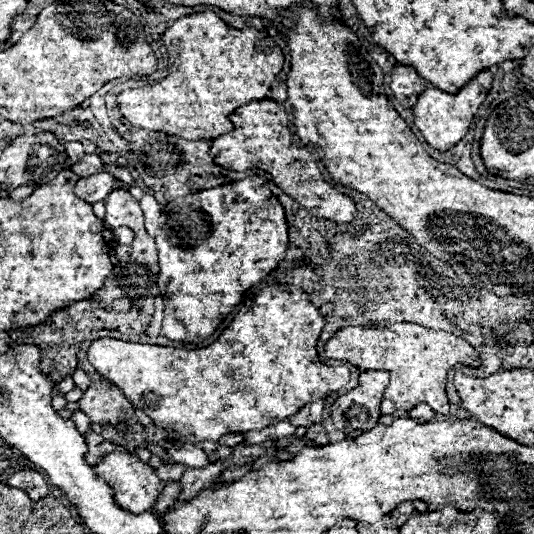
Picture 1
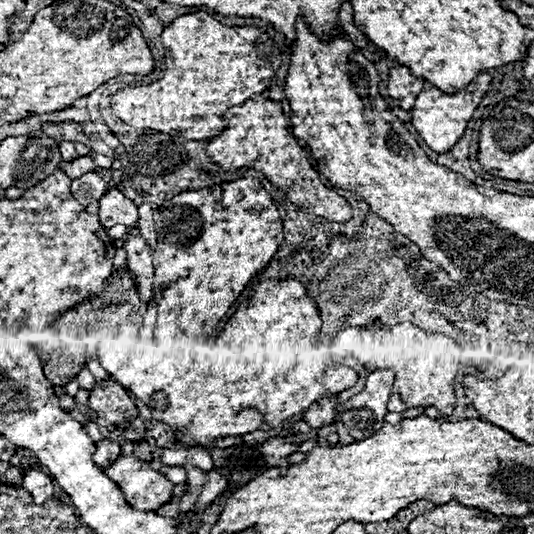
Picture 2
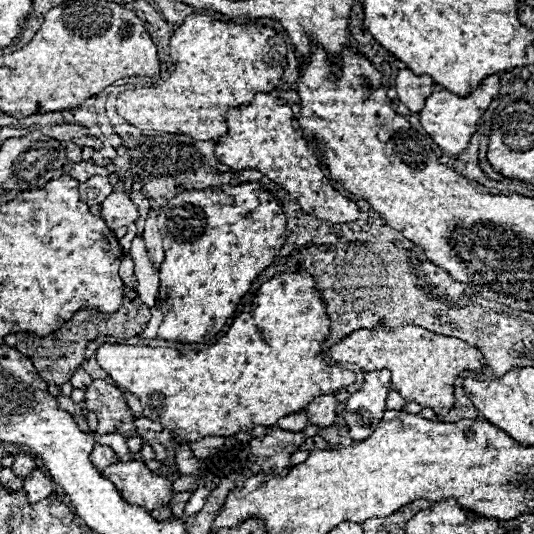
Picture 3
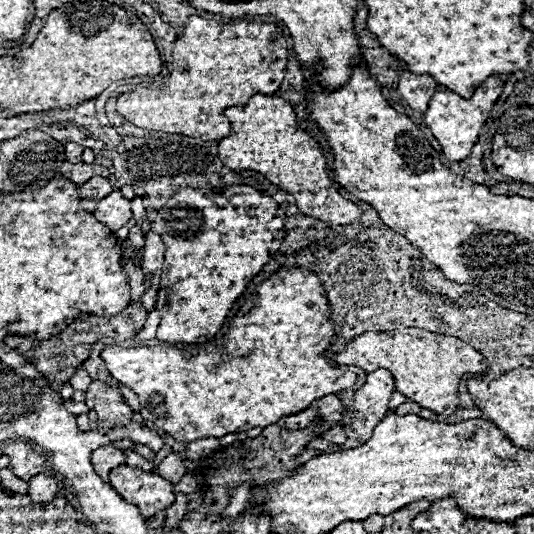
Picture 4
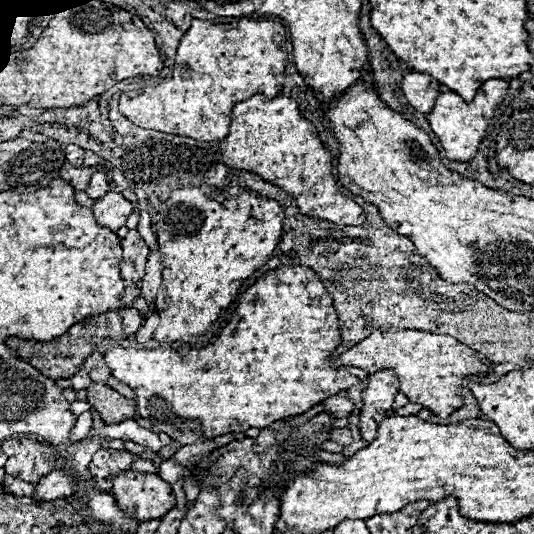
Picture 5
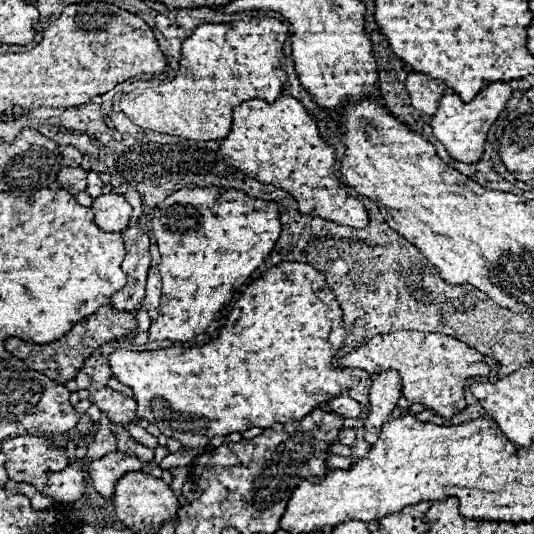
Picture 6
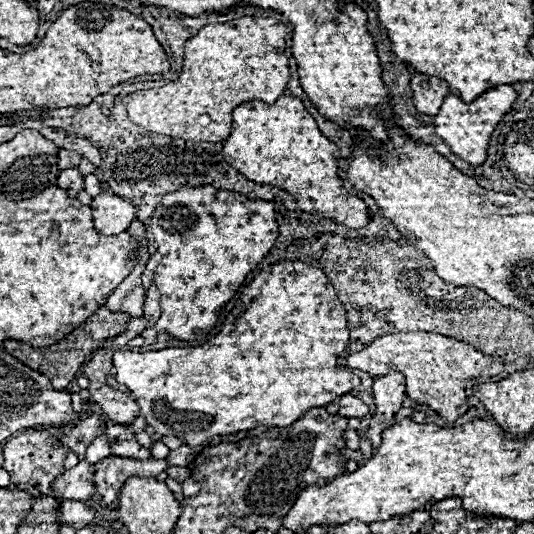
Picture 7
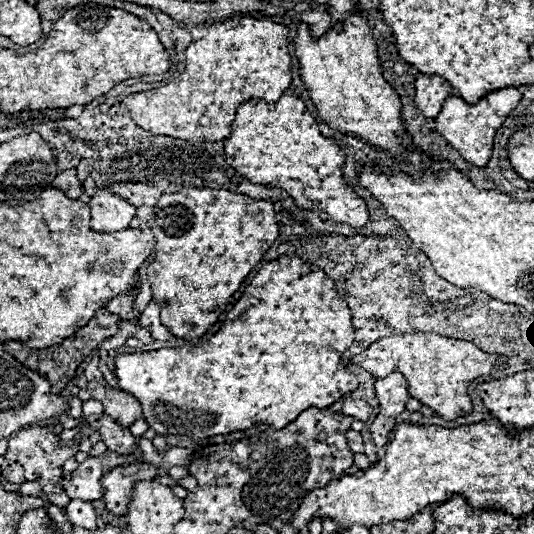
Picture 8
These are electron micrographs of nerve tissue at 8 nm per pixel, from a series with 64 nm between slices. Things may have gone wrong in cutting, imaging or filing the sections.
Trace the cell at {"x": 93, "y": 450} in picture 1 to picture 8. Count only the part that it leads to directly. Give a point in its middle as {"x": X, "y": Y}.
{"x": 119, "y": 484}

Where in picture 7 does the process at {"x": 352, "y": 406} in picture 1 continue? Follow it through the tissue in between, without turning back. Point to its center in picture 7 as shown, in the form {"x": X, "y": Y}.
{"x": 389, "y": 391}

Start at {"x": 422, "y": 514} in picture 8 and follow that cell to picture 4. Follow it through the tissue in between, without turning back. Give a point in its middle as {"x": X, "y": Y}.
{"x": 384, "y": 532}

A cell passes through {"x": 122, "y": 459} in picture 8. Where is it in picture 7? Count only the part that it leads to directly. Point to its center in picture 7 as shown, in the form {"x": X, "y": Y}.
{"x": 77, "y": 485}

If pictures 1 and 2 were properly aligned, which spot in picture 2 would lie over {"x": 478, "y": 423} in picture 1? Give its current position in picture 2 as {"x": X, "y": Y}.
{"x": 483, "y": 424}

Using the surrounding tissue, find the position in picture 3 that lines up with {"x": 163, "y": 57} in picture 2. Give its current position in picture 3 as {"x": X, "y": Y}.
{"x": 168, "y": 58}

